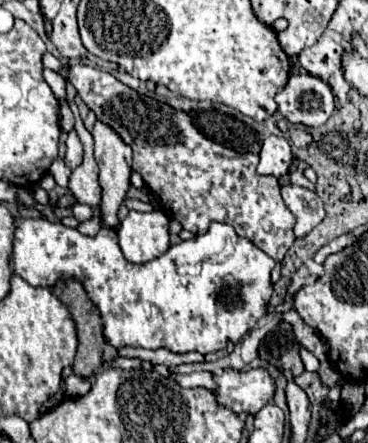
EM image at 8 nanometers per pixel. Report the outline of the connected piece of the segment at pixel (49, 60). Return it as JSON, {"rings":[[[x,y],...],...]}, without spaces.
{"rings":[[[46,51],[44,57],[42,57],[42,65],[48,67],[48,69],[54,69],[54,71],[58,71],[58,73],[62,73],[62,75],[66,77],[66,71],[64,71],[64,69],[66,69],[66,63],[62,63],[60,59],[56,59],[56,57],[54,57],[52,53],[48,53],[48,51]]]}

